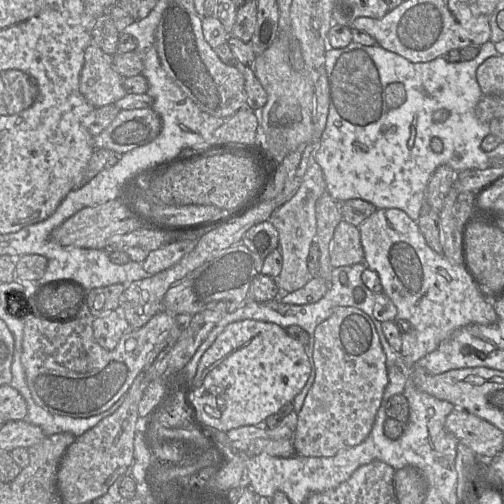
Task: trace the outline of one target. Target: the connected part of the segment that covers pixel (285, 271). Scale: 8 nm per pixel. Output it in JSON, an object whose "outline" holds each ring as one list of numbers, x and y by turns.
{"outline":[[311,156,297,193,278,208,269,219,278,230,280,251,283,257,282,271,277,276,279,297,281,293,291,293,299,290,312,279,308,270,308,255,313,242,317,242,316,202,326,191,327,187,322,168,317,163,315,156]]}

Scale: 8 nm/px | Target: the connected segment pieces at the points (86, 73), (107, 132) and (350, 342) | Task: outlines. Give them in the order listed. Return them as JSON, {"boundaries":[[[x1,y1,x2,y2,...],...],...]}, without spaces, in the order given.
{"boundaries":[[[90,43,84,53,79,91,93,107,101,107,125,97,123,77,113,68,113,56]],[[152,107,120,110,108,127,93,136,93,148,105,148,124,154,150,143,161,130,161,118]],[[354,306,338,307,315,330,314,362,316,376,299,412,293,435,296,453,305,457,331,457,342,449,360,444,370,434,385,388,389,382,387,357,374,319]]]}

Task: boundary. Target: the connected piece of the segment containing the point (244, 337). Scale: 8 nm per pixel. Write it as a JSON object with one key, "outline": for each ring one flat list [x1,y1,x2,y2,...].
{"outline":[[252,319,230,323,216,338,214,343,205,351,198,364,195,377,193,381,191,381,191,402,195,408,197,420,210,428,218,429,223,432,228,432,234,428,242,426,260,425,266,420,266,418,279,412,286,403,294,400,295,396,301,392,307,383,311,373,311,368,312,360,309,360,304,346,299,341,292,338,285,328,275,323]]}

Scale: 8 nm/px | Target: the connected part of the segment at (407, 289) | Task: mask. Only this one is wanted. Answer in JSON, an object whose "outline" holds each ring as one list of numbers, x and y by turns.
{"outline":[[397,208,377,209,360,226,361,243,368,268,377,272,383,292,397,308,395,322,401,337,401,355,408,362,417,362,431,353,441,342,456,330,470,324,495,324,498,320,494,301,488,301,473,284,470,276,460,265,452,264,443,254,436,253,428,246,418,223,404,211]]}

